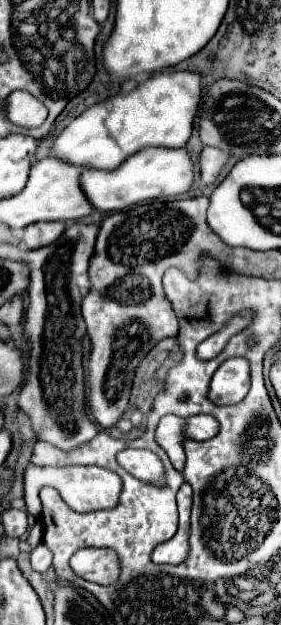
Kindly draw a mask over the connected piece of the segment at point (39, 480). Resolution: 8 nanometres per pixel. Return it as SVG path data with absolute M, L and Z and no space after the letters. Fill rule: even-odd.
M29 463L23 473L23 487L25 487L25 505L27 511L35 517L41 515L41 501L39 491L49 485L59 489L65 503L75 511L96 511L100 509L113 509L119 503L121 495L121 479L117 473L97 466L69 466L69 467L39 467Z

